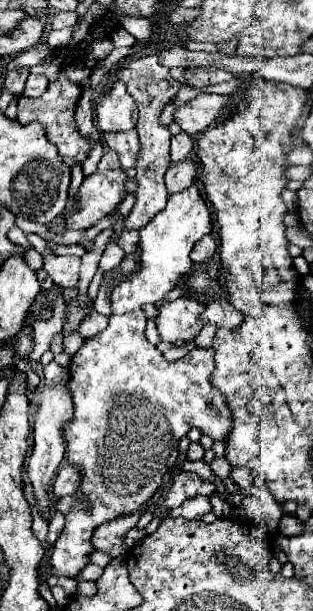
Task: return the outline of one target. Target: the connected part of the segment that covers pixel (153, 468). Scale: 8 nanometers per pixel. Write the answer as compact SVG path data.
M195 181L189 189L169 195L167 207L165 207L161 213L157 213L157 215L141 229L141 249L143 249L143 253L141 253L141 257L139 257L139 259L141 259L141 269L139 269L139 273L133 273L131 277L127 277L125 281L119 281L119 283L113 287L111 295L109 295L109 301L111 301L111 315L109 315L109 325L107 325L107 329L101 331L101 333L95 335L95 337L85 339L85 343L81 345L81 349L71 357L71 365L69 365L69 393L71 393L71 399L73 399L75 413L73 413L73 421L67 421L67 425L63 425L63 435L65 435L65 439L67 439L67 459L69 459L69 463L83 469L83 485L81 485L79 493L75 493L75 495L81 497L81 499L87 499L87 501L91 503L91 507L87 509L85 503L79 501L79 503L75 503L73 509L65 515L67 525L65 525L61 537L55 541L55 549L53 549L53 555L51 555L51 569L53 569L55 575L77 577L77 573L89 563L87 555L93 551L93 545L91 545L89 539L91 539L95 527L101 525L101 523L105 523L105 521L111 521L111 519L115 519L115 517L119 517L119 515L135 513L135 511L139 509L139 505L143 505L143 503L157 491L157 487L159 487L161 481L163 481L165 471L177 461L177 441L179 441L181 437L185 437L191 427L197 427L199 431L205 431L205 435L209 435L213 441L229 441L229 435L231 435L231 429L233 429L231 409L227 407L225 397L223 397L223 395L211 385L211 381L209 381L209 377L211 377L213 371L215 371L215 365L213 365L213 351L211 351L211 349L197 349L197 353L187 353L187 355L181 359L181 365L179 365L179 361L173 361L173 363L165 361L165 357L157 351L157 347L151 345L151 343L145 339L145 323L147 323L147 317L145 317L143 305L145 305L145 303L153 303L153 301L161 301L161 299L175 287L175 283L179 281L179 277L185 275L185 273L191 269L189 253L191 253L193 245L195 245L203 235L211 233L211 229L213 229L211 211L209 211L209 207L207 207L207 203L203 201L199 189L201 189L201 183Z

